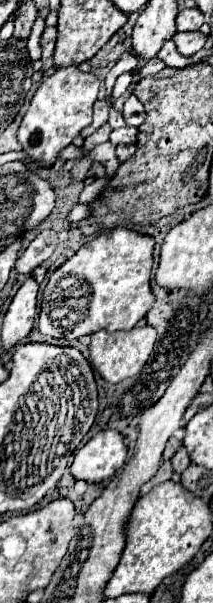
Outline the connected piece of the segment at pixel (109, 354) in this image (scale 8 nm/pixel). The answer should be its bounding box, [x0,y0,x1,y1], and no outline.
[89,324,157,384]

